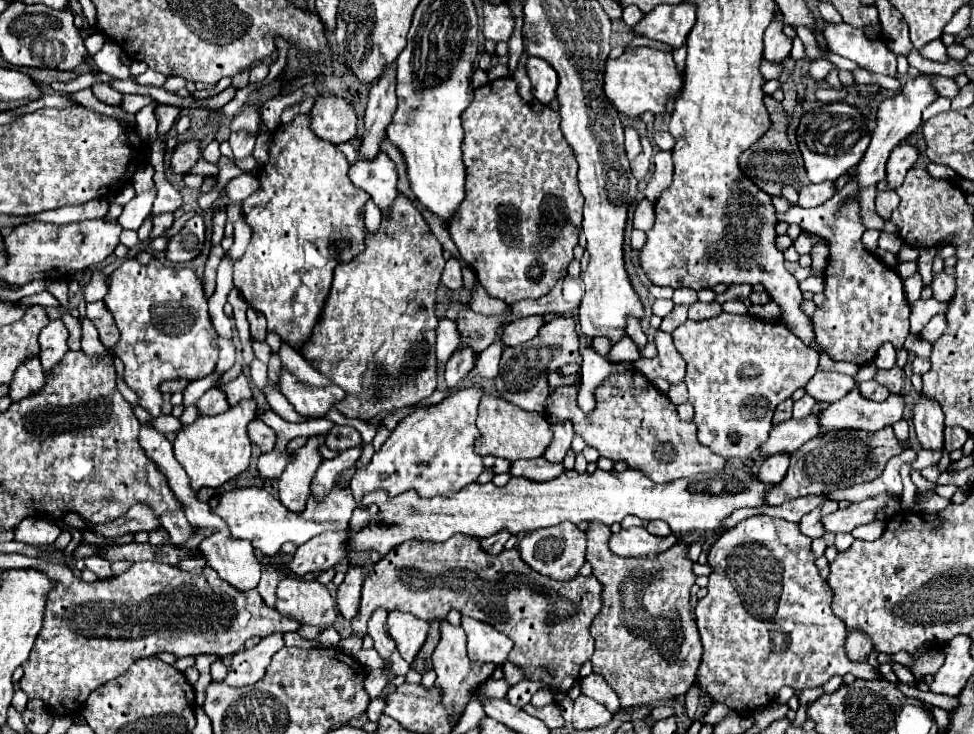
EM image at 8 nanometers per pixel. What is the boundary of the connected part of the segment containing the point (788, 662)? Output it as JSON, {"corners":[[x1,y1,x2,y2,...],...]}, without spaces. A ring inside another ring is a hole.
{"corners":[[751,516,747,520,741,520,735,528,723,532,709,548,707,552,707,564,713,568,711,576,709,576,709,584,707,584,707,596,701,598,695,606,695,616,697,616,697,628,701,634,701,644,703,644,703,660,699,666,699,674,697,680,701,684,701,688,705,690,705,694,715,700,715,702,723,702,727,704,731,710,735,712,747,712,747,710,755,710,765,706,769,700,773,700,773,696,779,692,779,688,783,686,791,686,795,690,803,690,803,688,815,688,815,686,823,686,829,678,833,678,835,674,845,676,847,672,855,674,857,678,865,678,865,680,883,680,883,676,869,664,869,662,851,662,845,656,845,624,833,614,831,610,831,602,833,602,833,590,831,586,827,586,827,582,819,576,819,568,815,566,815,556,811,552,811,538,805,538,805,534,801,534,799,524,795,522,787,522,783,518,771,518,771,516]]}

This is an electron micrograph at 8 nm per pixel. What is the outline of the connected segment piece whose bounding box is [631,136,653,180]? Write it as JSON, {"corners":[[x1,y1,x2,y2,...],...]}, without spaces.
{"corners":[[641,136,641,144,643,144,643,152,639,154,639,158,635,158,631,162,631,172,635,178,643,180,649,172,649,164,651,164,651,156,653,156,653,150,651,150,651,142,647,136]]}

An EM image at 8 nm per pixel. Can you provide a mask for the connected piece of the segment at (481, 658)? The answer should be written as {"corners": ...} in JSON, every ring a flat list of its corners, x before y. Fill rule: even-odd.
{"corners":[[467,616,461,620,461,626,467,634,467,654,471,662,493,662,499,668,507,662,513,642,505,634,497,632,491,624]]}

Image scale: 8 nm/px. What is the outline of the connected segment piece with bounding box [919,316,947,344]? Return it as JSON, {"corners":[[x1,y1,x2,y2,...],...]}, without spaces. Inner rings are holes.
{"corners":[[933,316,933,318,929,320,929,324,921,330,919,338,923,338,923,340,927,340,927,342,931,342,931,344,933,344,933,342,943,334,945,326,947,326,945,316]]}

